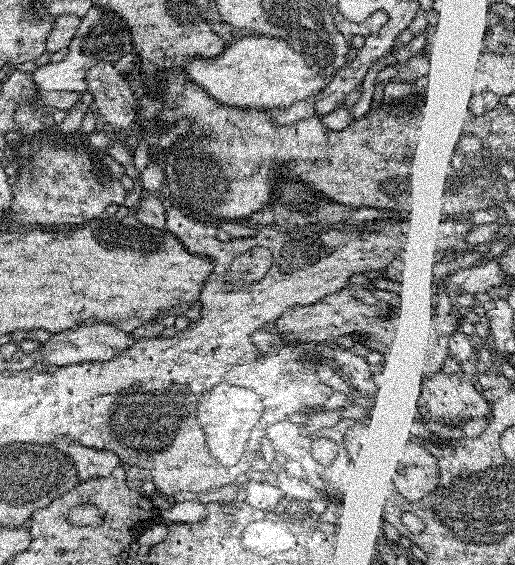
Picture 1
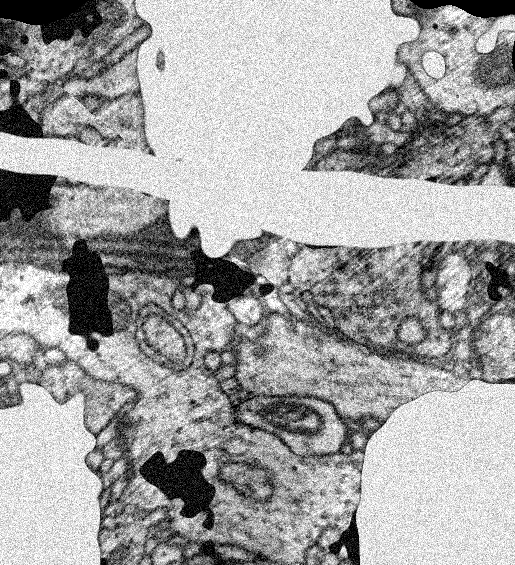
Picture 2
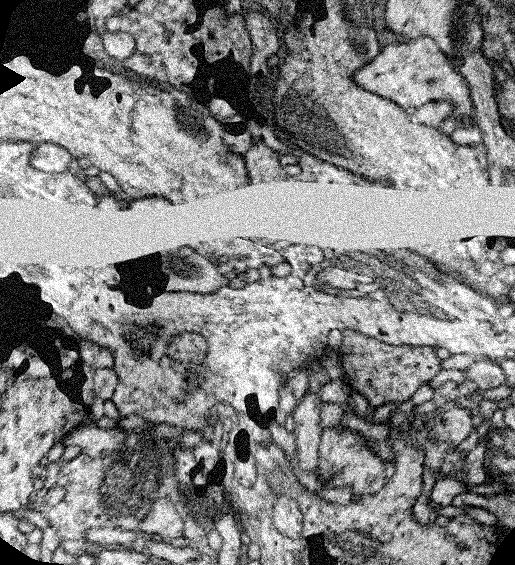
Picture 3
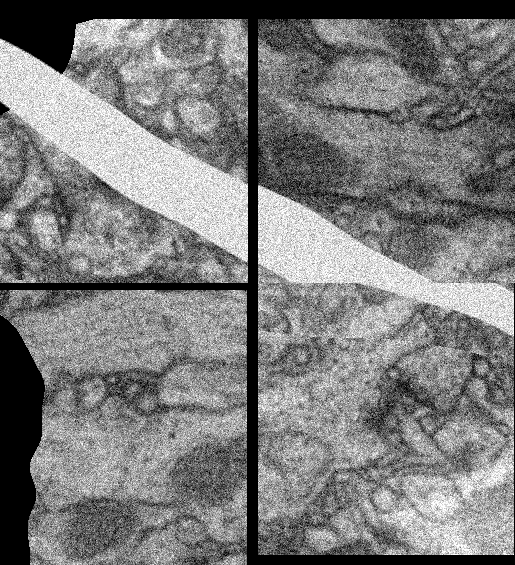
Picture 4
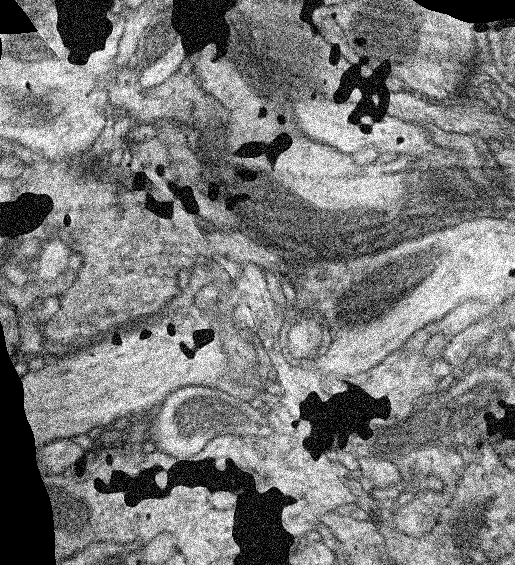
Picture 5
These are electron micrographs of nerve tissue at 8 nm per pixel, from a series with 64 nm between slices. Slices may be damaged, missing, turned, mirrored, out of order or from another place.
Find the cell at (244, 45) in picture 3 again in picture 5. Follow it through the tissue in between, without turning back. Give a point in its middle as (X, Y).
(134, 239)

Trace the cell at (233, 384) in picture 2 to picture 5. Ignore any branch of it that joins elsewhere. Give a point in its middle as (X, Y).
(274, 402)

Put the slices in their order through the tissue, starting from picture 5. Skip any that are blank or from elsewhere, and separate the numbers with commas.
5, 2, 3, 4, 1

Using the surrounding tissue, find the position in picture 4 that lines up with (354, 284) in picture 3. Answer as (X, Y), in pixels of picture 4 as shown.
(341, 305)

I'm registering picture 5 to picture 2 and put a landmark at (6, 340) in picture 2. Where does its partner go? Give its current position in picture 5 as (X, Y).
(483, 301)

